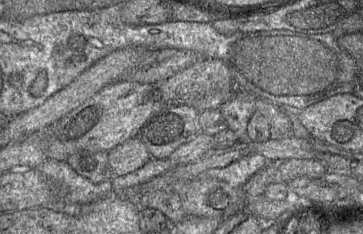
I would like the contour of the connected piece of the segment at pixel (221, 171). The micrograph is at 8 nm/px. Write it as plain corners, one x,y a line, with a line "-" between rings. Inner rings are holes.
250,154
227,167
212,168
203,175
223,181
235,189
242,189
247,181
268,164
268,160
260,154

